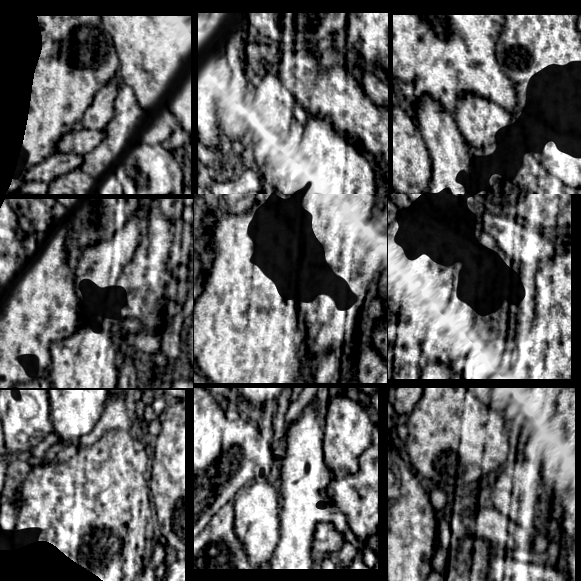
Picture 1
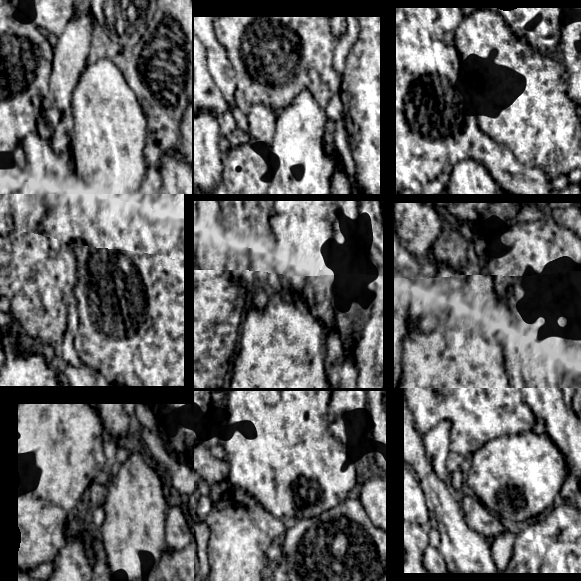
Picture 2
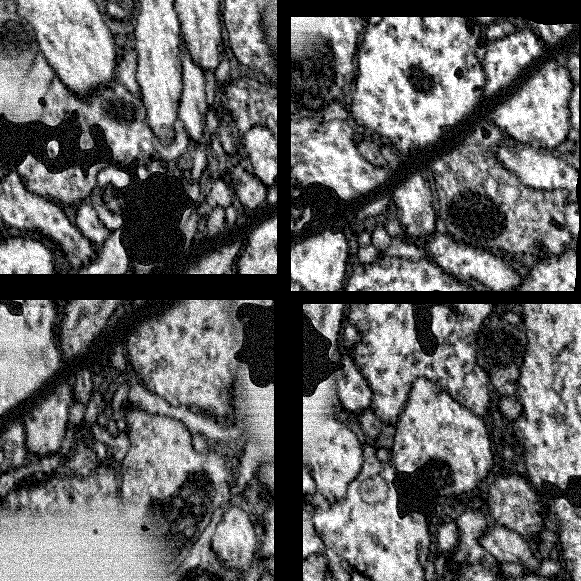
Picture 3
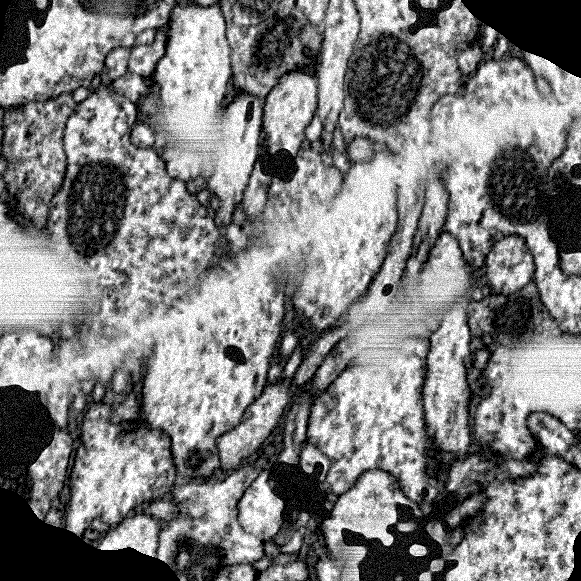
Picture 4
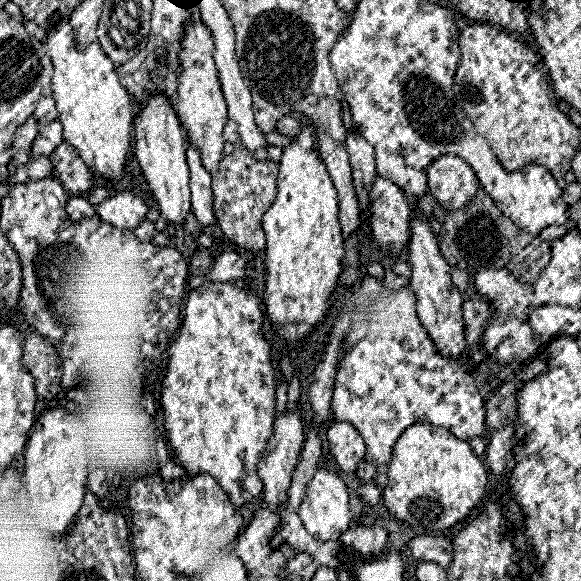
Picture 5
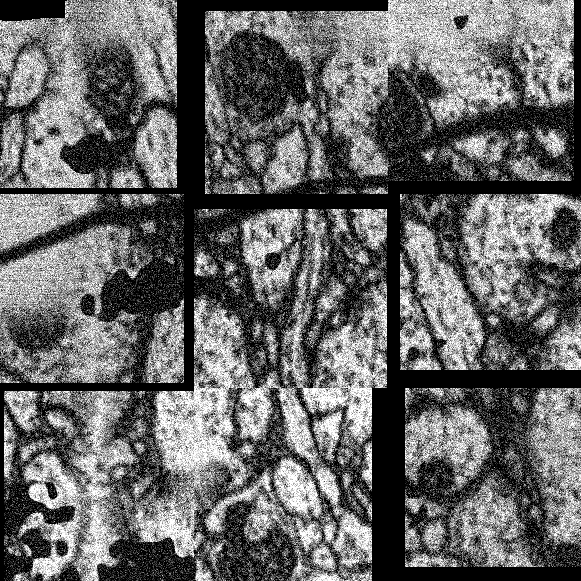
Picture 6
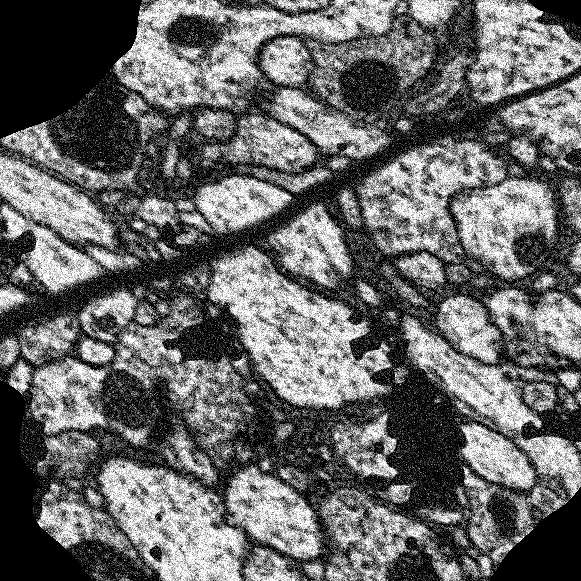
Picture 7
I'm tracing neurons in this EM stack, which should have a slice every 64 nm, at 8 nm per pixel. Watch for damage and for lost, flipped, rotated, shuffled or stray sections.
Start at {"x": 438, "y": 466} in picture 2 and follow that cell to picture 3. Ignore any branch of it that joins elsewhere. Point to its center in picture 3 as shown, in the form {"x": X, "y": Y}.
{"x": 355, "y": 395}

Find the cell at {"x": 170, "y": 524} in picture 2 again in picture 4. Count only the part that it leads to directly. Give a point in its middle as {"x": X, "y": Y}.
{"x": 57, "y": 406}

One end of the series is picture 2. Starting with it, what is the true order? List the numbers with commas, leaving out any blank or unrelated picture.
2, 6, 4, 5, 7, 1, 3

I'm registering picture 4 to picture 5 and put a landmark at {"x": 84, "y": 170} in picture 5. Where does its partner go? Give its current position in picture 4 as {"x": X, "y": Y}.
{"x": 160, "y": 106}

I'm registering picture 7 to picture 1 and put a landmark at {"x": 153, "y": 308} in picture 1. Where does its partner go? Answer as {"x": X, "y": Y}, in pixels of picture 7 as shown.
{"x": 229, "y": 409}

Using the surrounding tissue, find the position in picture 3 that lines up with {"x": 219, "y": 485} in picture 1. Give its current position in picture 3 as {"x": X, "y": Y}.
{"x": 193, "y": 521}

